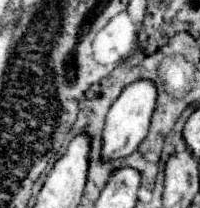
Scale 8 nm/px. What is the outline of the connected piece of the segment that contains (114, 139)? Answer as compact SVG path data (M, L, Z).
M136 81L128 85L122 95L116 99L116 103L110 107L108 117L106 117L106 127L102 133L102 161L114 161L126 155L132 155L138 145L146 139L148 127L150 127L150 117L156 105L156 85L152 81Z

